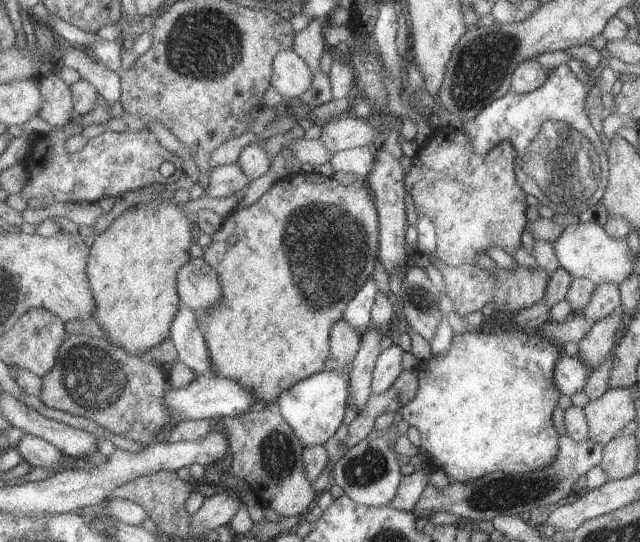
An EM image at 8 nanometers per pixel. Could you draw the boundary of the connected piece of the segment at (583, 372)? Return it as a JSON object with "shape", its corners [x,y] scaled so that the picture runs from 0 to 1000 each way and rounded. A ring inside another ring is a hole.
{"shape":[[[878,651],[867,666],[861,703],[875,727],[891,731],[911,720],[922,686],[902,657],[889,659]]]}

